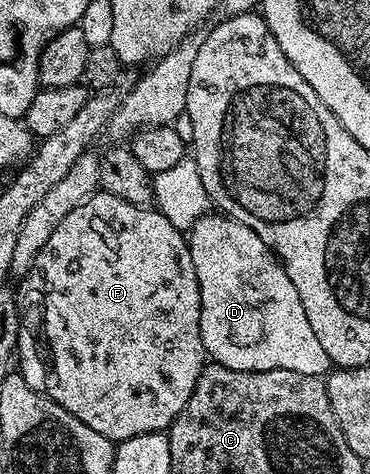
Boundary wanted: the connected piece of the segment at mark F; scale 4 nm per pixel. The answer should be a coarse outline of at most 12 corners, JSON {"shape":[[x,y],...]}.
{"shape":[[96,191],[29,281],[34,389],[113,443],[205,364],[184,230]]}

